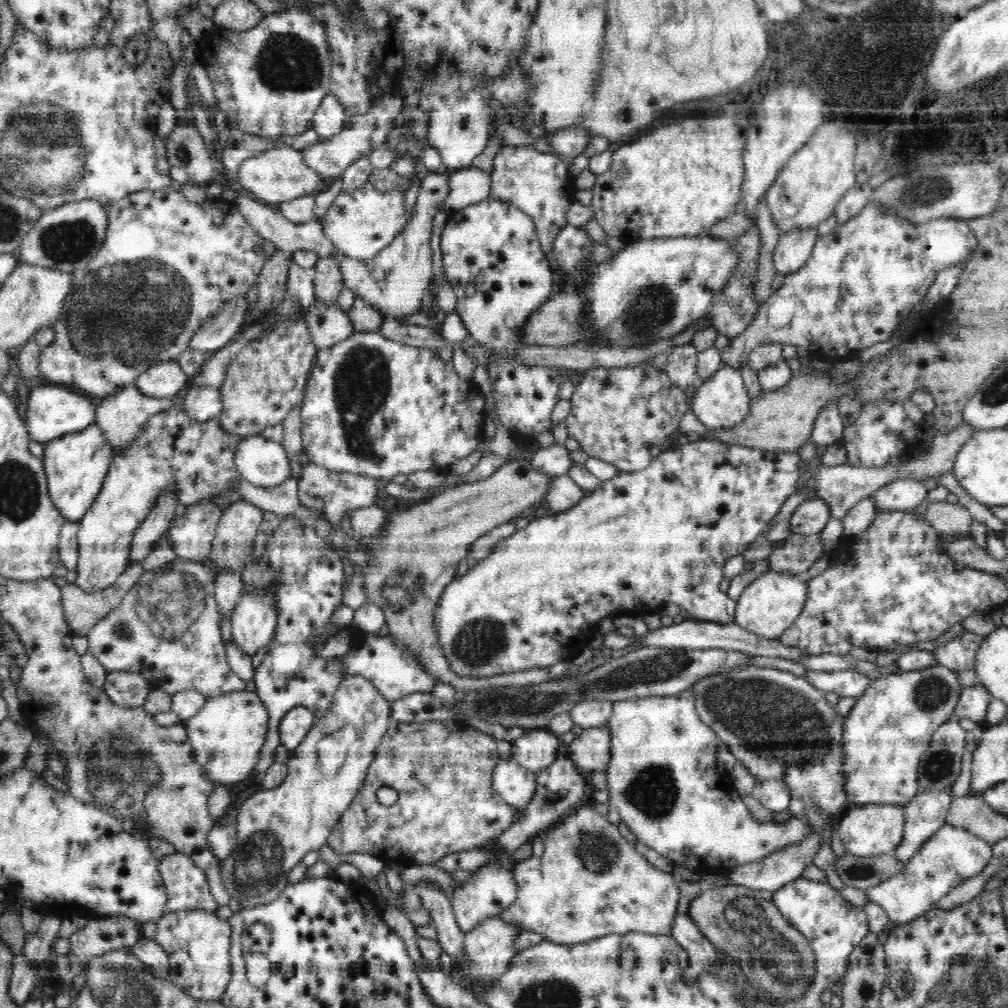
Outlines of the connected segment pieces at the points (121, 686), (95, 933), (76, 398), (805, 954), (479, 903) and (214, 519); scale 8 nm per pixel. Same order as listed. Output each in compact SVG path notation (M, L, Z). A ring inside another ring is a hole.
M114 670L107 674L103 692L116 706L138 708L146 703L151 690L145 676L136 672Z
M124 915L93 918L84 928L69 936L70 951L86 968L90 959L102 956L113 948L132 948L142 929L142 924Z
M44 381L36 383L28 397L28 434L31 441L46 444L67 434L78 433L87 429L96 420L97 407L90 397L62 384L50 384Z
M724 883L702 890L701 894L690 902L687 914L719 953L726 953L728 958L736 959L746 979L756 989L762 989L764 993L774 997L778 1003L801 997L811 985L815 973L814 951L808 939L785 920L772 901L757 897L746 887Z
M488 866L478 869L470 879L460 883L452 892L451 905L458 927L465 934L473 930L487 918L496 916L501 910L508 908L516 900L518 891L519 886L512 869Z
M200 501L186 508L186 512L183 515L175 517L167 530L167 535L172 541L173 549L178 558L201 562L208 558L222 511L216 503Z

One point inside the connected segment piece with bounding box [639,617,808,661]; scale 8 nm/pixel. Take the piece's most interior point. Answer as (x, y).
(689, 633)

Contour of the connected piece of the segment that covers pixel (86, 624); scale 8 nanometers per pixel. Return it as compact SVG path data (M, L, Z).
M133 562L108 588L96 592L80 590L68 583L61 587L61 605L65 621L75 635L87 636L90 629L108 613L111 613L122 597L136 585L144 572L141 563Z

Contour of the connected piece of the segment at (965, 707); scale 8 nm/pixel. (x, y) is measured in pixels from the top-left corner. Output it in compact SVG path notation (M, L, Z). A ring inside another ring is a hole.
M983 685L964 688L954 710L953 719L959 721L965 718L974 721L976 724L984 725L990 703L990 694Z

